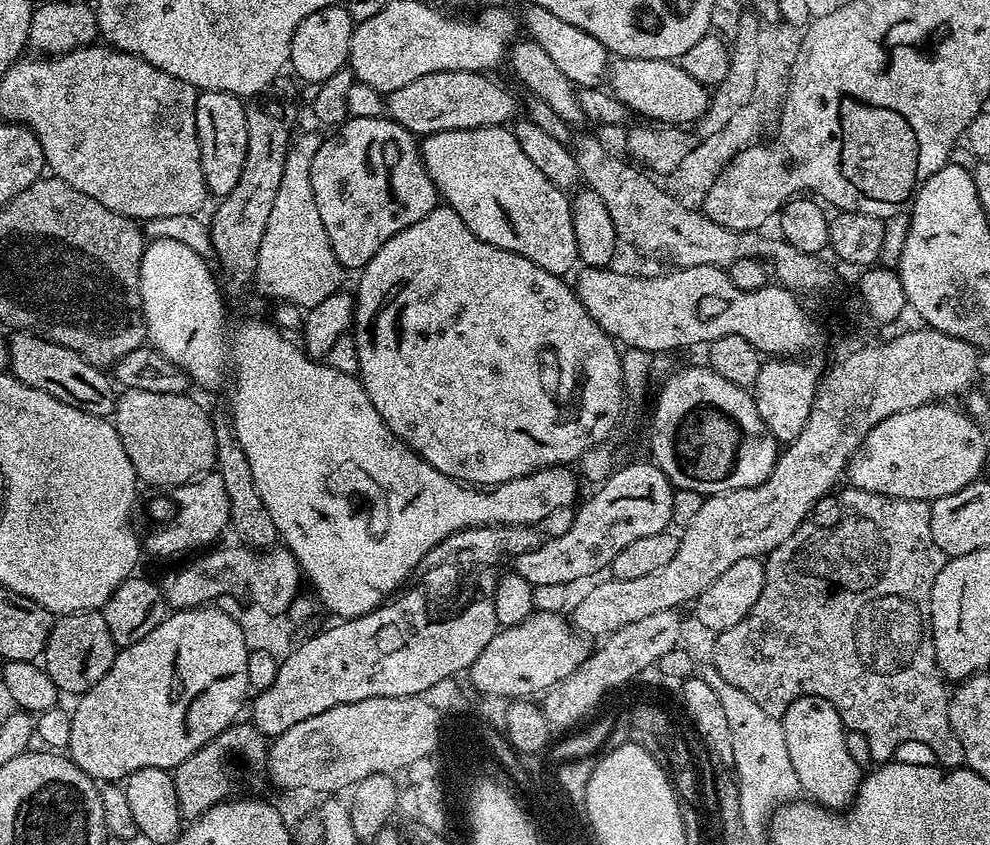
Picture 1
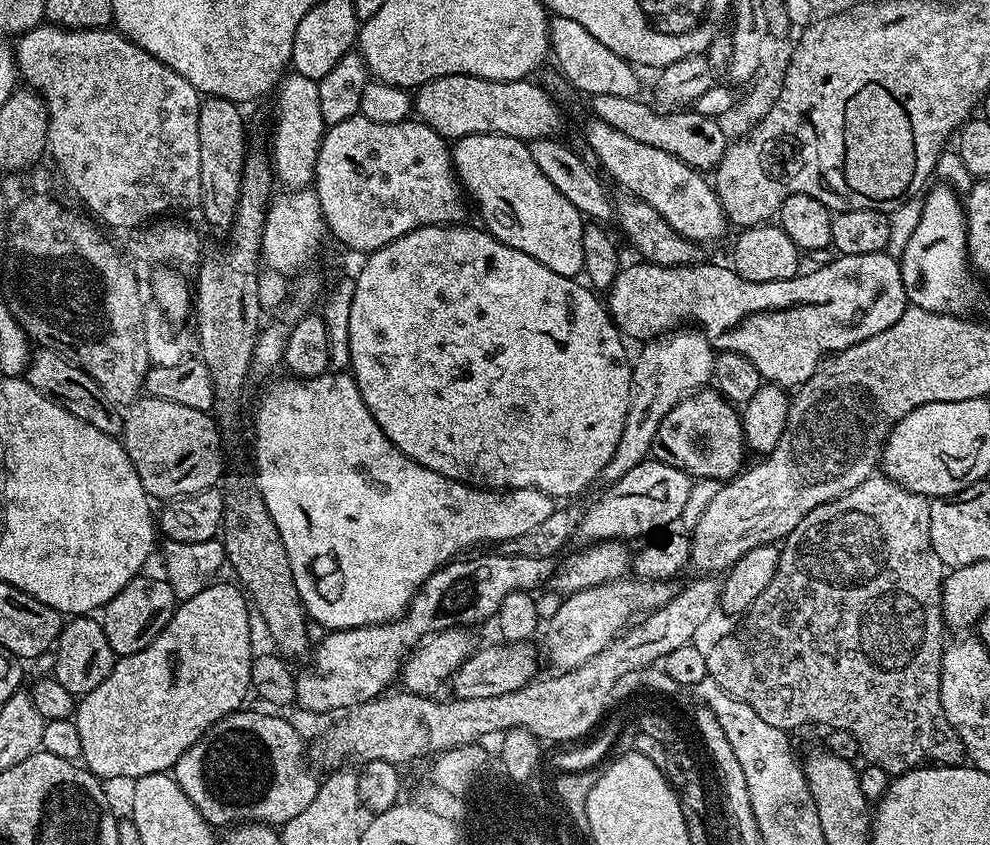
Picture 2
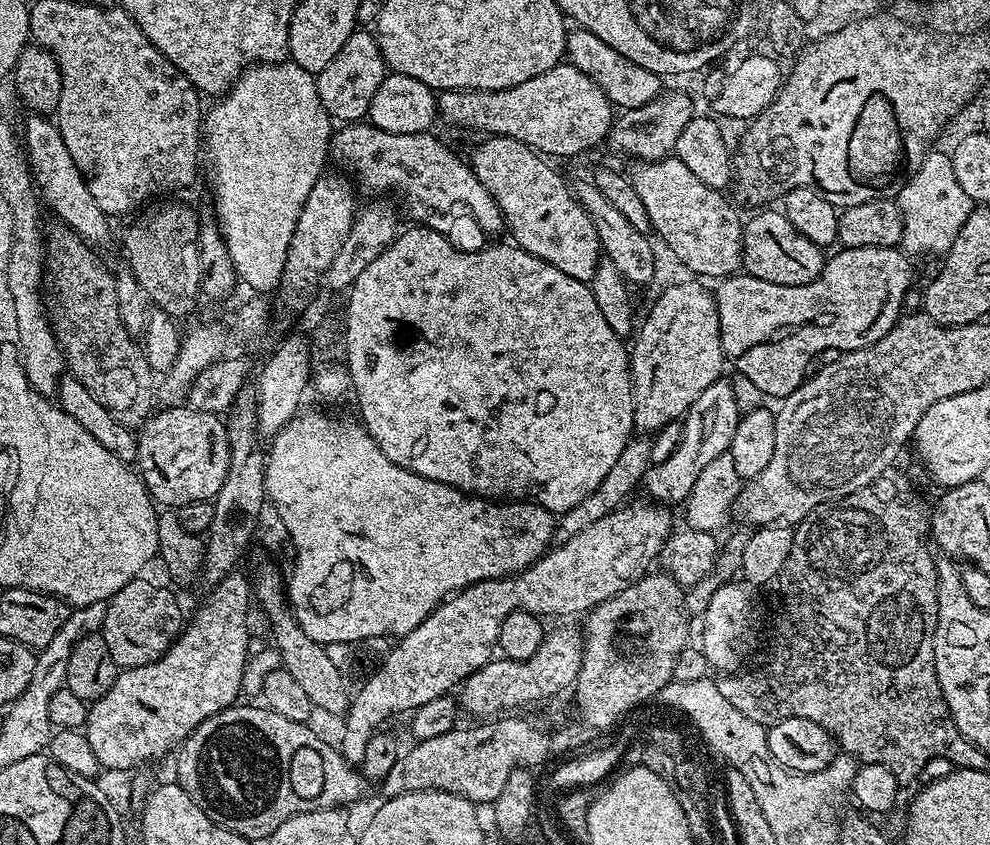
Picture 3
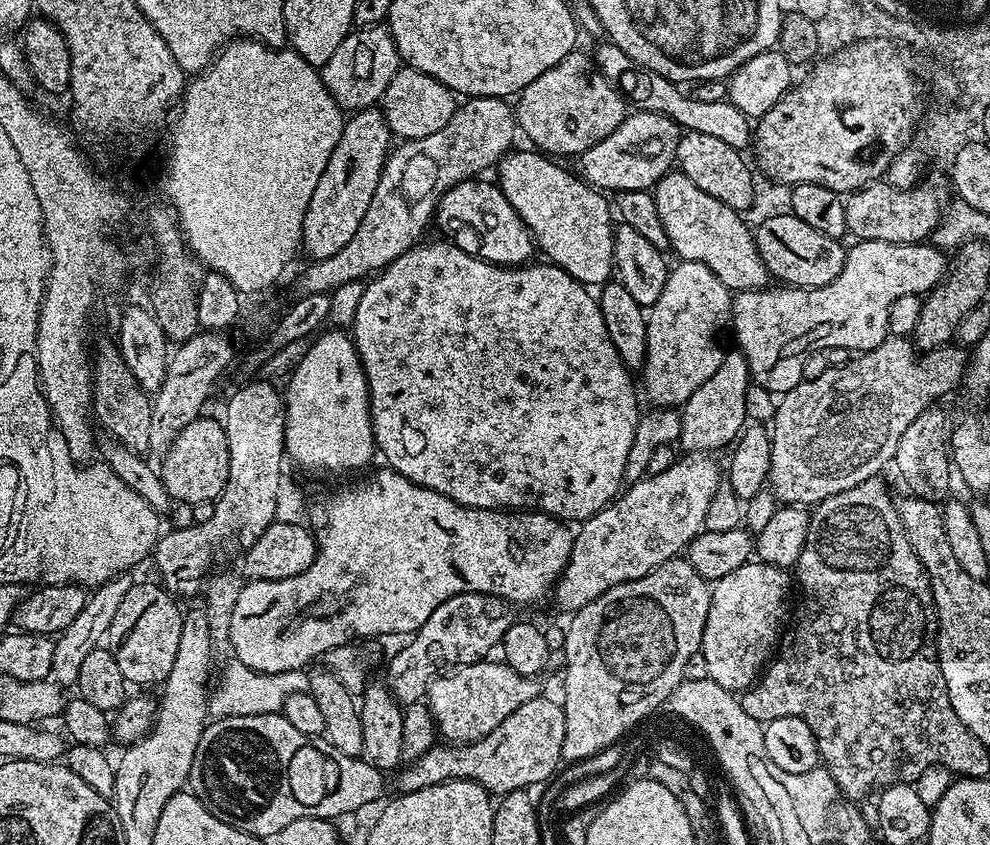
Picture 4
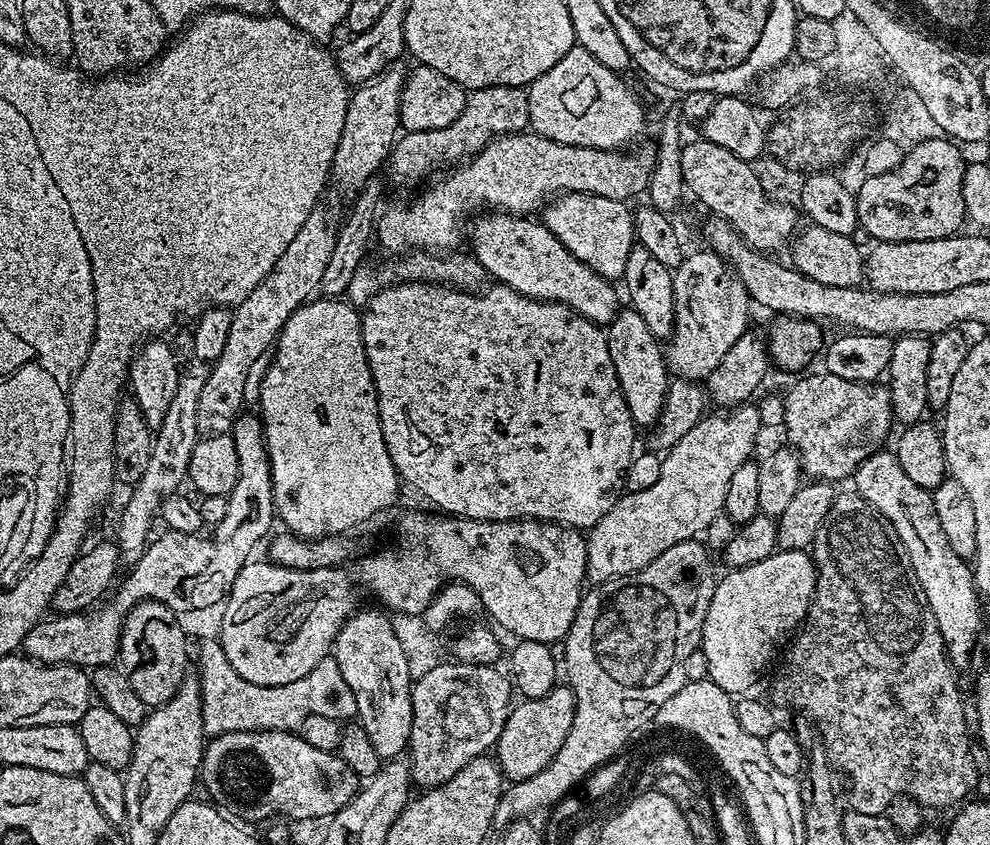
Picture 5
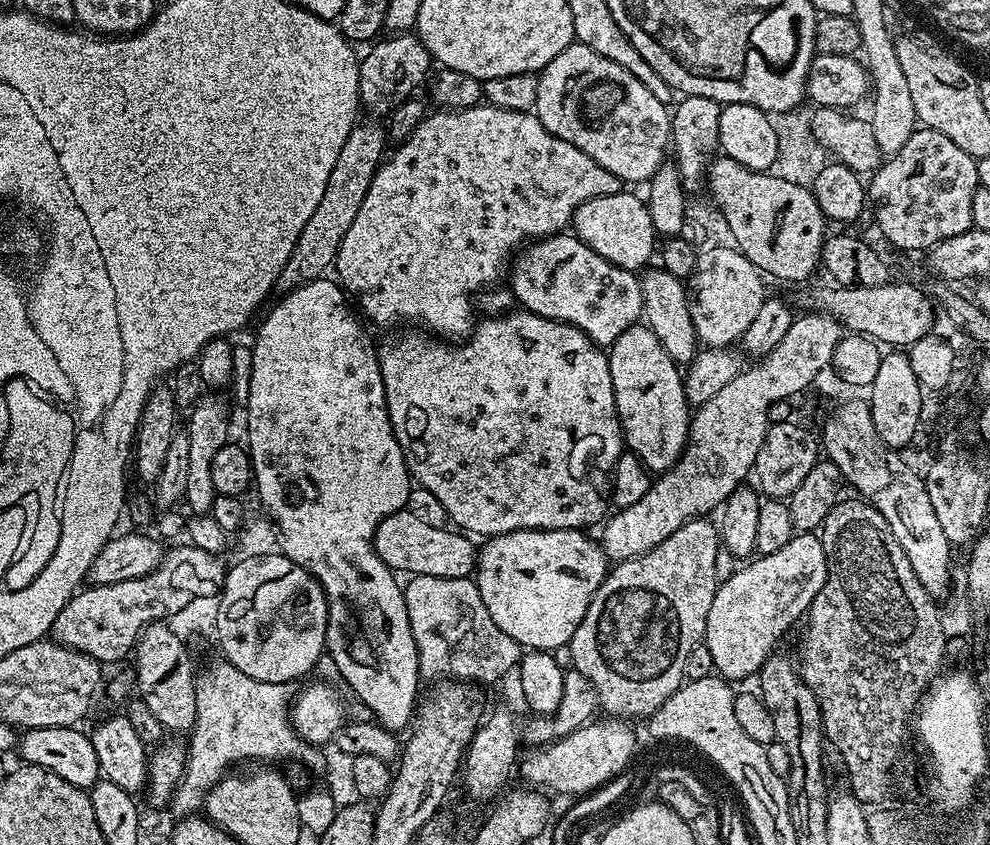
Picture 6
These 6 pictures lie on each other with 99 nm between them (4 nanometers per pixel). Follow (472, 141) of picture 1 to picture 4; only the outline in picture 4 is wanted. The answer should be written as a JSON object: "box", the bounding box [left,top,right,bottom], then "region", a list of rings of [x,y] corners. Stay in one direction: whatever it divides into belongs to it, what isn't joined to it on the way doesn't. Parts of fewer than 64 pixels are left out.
{"box":[498,150,614,286],"region":[[[509,150],[499,162],[500,180],[498,186],[502,194],[514,206],[518,218],[527,226],[534,237],[537,249],[545,252],[547,259],[566,270],[574,279],[585,286],[603,286],[613,279],[614,265],[614,208],[609,197],[603,191],[597,190],[590,184],[585,184],[583,179],[575,171],[567,172],[563,163],[553,162],[547,155],[539,151],[516,152]]]}

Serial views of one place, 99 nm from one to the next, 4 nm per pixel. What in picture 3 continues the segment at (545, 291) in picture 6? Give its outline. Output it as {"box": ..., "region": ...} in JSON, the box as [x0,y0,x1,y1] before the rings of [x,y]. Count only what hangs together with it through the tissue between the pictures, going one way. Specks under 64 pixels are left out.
{"box":[330,122,506,242],"region":[[[348,122],[333,131],[330,156],[333,161],[337,160],[345,168],[343,171],[350,174],[351,179],[359,187],[361,184],[362,187],[369,188],[372,192],[400,191],[404,195],[404,208],[408,211],[409,218],[412,219],[409,221],[432,228],[453,242],[459,241],[460,208],[486,235],[496,236],[499,232],[503,233],[506,228],[504,216],[498,210],[498,202],[494,202],[490,190],[486,190],[486,186],[478,182],[476,171],[471,166],[465,161],[463,164],[438,137],[432,135],[431,131],[392,134],[376,128],[369,122]]]}

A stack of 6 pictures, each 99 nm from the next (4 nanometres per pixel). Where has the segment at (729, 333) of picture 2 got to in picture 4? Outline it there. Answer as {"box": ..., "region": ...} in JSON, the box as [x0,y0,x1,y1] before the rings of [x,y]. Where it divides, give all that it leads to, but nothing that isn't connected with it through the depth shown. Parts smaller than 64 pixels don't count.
{"box":[730,240,949,394],"region":[[[856,240],[853,245],[847,249],[842,272],[826,286],[809,289],[765,286],[737,291],[733,295],[730,332],[736,335],[735,347],[746,358],[753,385],[764,387],[773,394],[783,394],[805,379],[804,367],[815,352],[820,354],[834,347],[844,347],[849,354],[874,350],[890,335],[888,319],[894,302],[907,295],[920,296],[932,292],[949,273],[949,257],[944,257],[947,255],[931,242],[899,244]]]}

